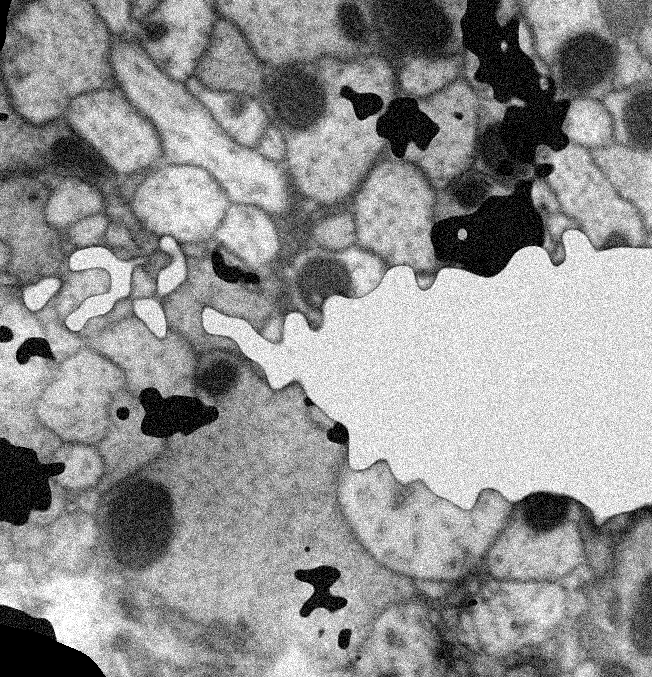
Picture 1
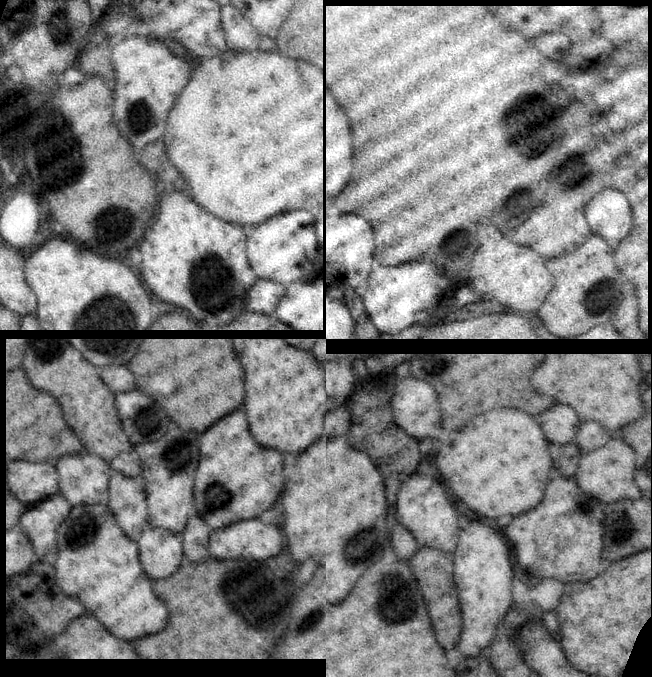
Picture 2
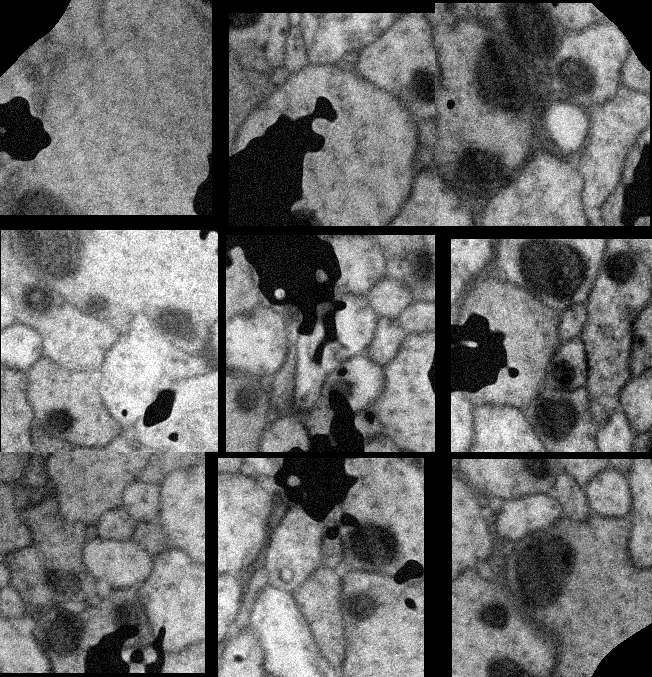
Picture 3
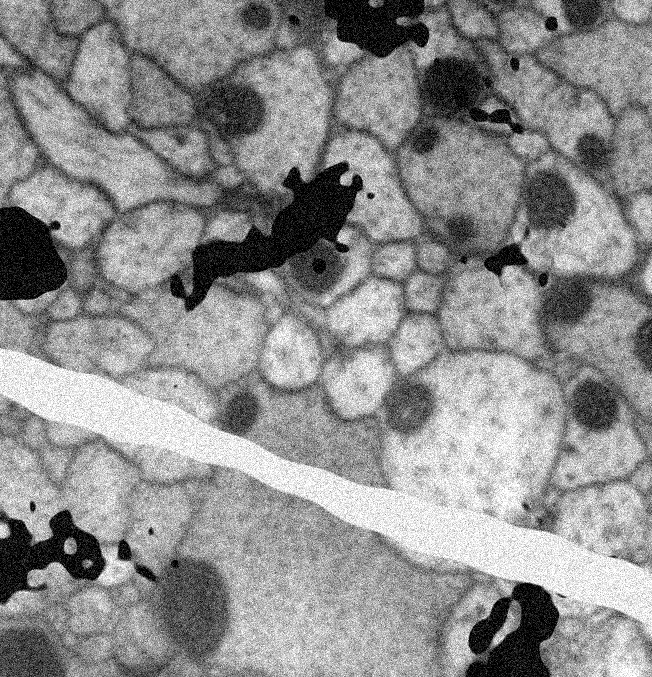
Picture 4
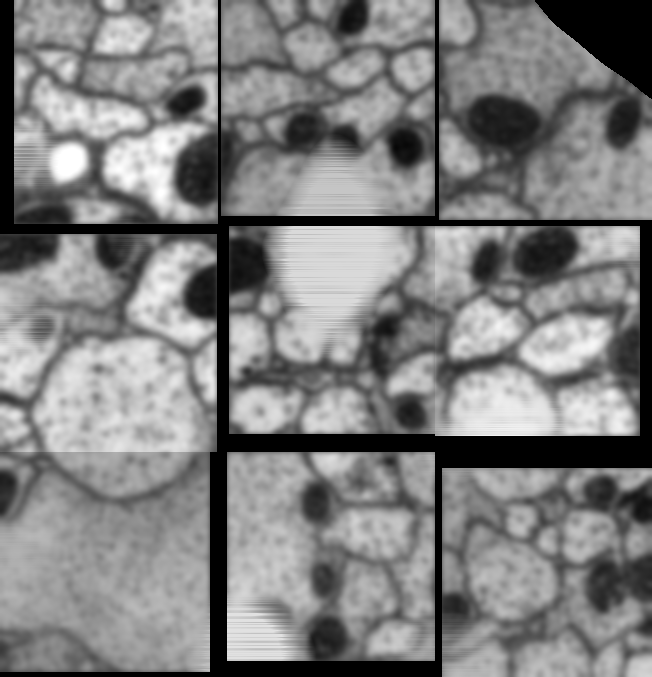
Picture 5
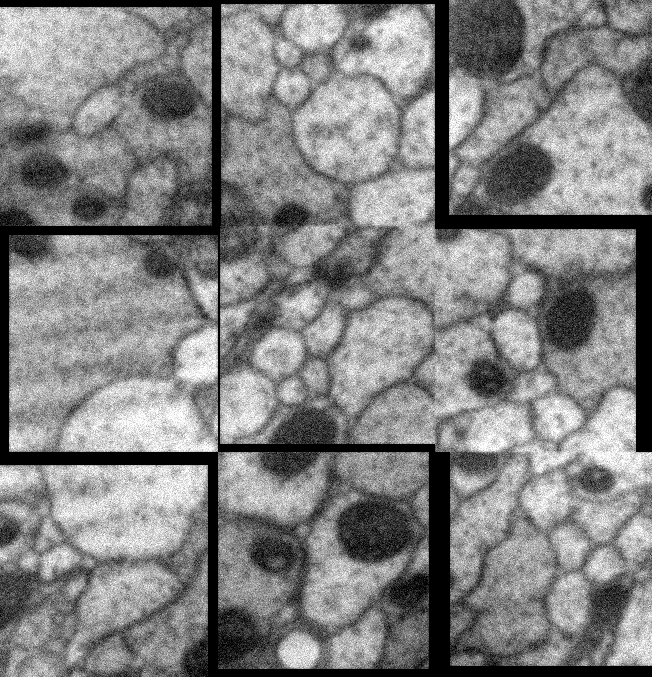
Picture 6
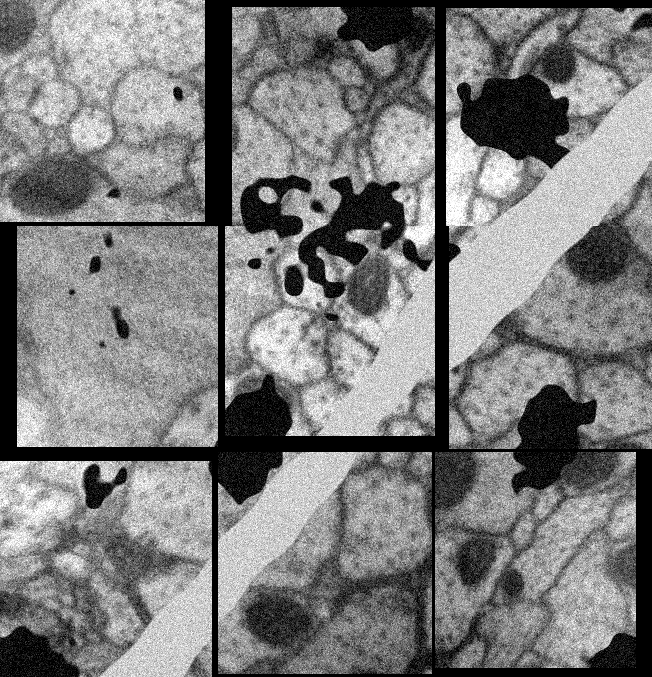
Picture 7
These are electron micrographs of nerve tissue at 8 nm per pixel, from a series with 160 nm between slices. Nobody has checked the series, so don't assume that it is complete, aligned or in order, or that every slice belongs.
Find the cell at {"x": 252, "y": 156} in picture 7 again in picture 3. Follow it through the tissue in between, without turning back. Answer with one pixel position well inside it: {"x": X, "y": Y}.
{"x": 137, "y": 374}

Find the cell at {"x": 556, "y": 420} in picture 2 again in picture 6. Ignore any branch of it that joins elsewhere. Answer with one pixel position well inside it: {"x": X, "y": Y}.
{"x": 294, "y": 87}

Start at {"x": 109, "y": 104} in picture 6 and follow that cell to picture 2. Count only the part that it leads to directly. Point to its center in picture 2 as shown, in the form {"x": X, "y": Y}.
{"x": 607, "y": 215}

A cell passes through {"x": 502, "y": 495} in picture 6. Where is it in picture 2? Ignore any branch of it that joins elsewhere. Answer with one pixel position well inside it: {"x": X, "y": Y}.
{"x": 89, "y": 409}

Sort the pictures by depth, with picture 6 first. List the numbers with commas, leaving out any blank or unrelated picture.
6, 5, 2, 3, 4, 1, 7

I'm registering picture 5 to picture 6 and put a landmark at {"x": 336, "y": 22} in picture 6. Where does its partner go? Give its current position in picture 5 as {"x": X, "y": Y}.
{"x": 600, "y": 529}

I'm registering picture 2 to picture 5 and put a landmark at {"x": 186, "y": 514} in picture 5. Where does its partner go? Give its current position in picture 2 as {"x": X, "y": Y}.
{"x": 396, "y": 134}

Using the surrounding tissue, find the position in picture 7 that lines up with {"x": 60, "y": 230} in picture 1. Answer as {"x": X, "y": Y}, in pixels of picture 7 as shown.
{"x": 333, "y": 42}

